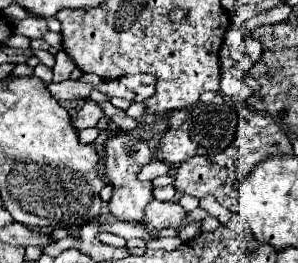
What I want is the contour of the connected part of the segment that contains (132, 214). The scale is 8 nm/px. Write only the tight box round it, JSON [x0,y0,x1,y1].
[104,130,154,222]

